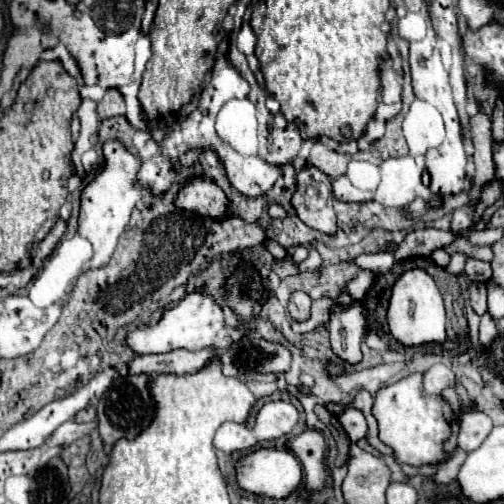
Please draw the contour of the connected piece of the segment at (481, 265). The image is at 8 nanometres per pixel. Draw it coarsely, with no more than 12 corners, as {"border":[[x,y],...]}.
{"border":[[473,260],[465,262],[469,280],[487,282],[491,278],[489,262]]}

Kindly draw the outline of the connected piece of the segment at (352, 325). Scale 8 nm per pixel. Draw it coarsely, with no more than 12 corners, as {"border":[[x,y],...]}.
{"border":[[361,304],[335,308],[331,348],[347,364],[361,362]]}

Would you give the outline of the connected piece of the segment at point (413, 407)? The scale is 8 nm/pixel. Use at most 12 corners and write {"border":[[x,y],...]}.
{"border":[[423,374],[375,396],[379,438],[399,464],[439,464],[457,448],[449,404]]}

